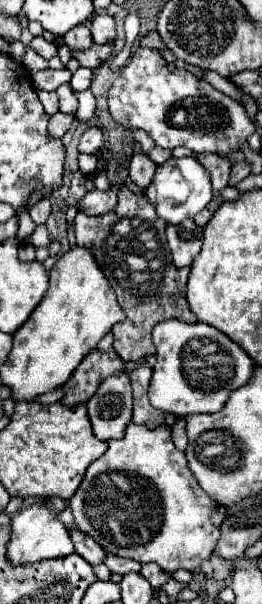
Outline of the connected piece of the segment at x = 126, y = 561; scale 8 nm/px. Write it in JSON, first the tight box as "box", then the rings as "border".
{"box":[105,554,141,576],"border":[[[107,554],[105,566],[107,566],[111,572],[117,572],[117,574],[121,574],[121,576],[127,574],[127,572],[131,572],[131,570],[139,572],[139,568],[141,568],[139,562],[131,560],[131,558],[119,558],[119,556],[113,556],[113,554]]]}

